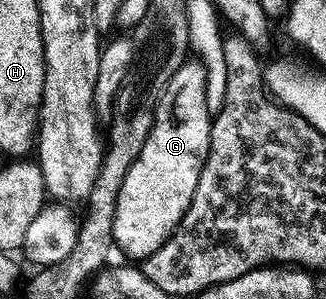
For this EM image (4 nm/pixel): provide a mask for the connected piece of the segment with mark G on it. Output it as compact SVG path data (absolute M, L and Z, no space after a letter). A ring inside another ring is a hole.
M185 60L170 76L166 88L154 102L154 124L150 128L150 136L146 136L146 144L142 144L142 152L138 152L138 160L130 164L130 172L126 172L126 180L122 180L122 188L118 192L118 200L114 208L114 228L112 240L117 251L125 254L125 259L143 260L162 248L162 244L177 233L184 214L190 208L194 188L198 188L198 176L204 167L204 161L210 148L210 132L213 115L208 113L206 104L206 74L204 65L199 60Z

